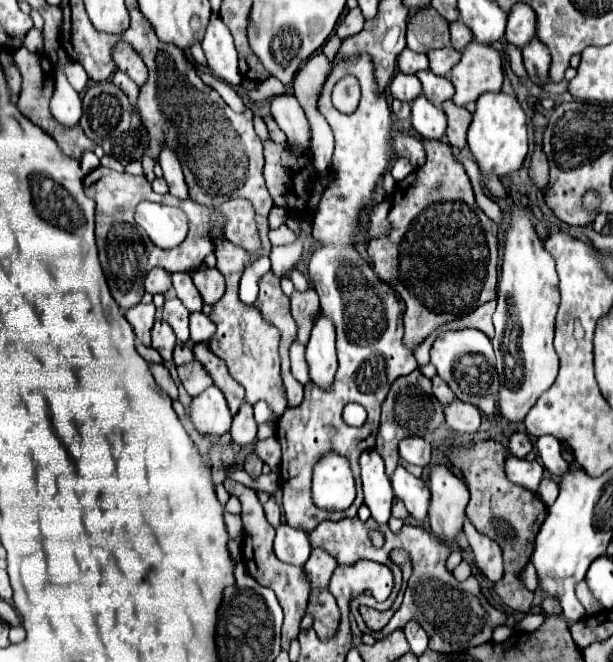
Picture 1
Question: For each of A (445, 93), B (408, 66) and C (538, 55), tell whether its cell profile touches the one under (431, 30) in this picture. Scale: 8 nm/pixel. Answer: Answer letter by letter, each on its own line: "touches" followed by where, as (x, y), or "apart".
A: apart
B: touches (414, 50)
C: apart

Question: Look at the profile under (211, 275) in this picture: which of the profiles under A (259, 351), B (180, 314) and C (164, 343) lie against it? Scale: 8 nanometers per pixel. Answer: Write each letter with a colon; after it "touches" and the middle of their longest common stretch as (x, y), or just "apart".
A: touches (224, 285)
B: apart
C: apart

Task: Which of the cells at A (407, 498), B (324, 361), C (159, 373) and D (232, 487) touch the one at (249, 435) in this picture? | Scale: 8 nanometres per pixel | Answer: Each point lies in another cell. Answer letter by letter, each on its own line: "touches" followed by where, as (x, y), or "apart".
A: apart
B: apart
C: apart
D: apart

